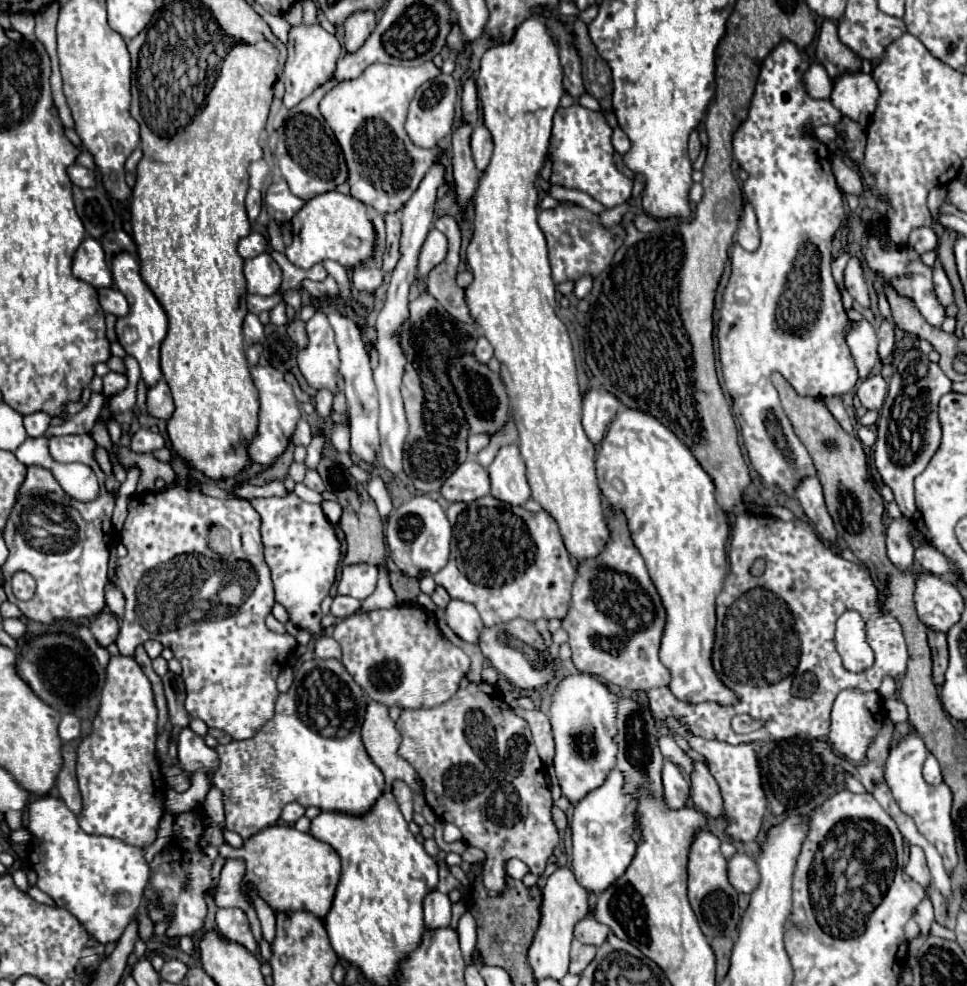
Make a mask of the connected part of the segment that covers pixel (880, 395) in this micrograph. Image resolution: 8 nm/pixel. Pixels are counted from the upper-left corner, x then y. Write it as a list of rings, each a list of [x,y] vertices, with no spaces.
[[[871,375],[859,385],[857,395],[863,407],[879,411],[883,407],[883,399],[887,397],[887,383],[881,375]]]

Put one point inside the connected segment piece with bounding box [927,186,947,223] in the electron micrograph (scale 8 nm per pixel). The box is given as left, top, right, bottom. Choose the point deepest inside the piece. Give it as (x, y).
(936, 196)

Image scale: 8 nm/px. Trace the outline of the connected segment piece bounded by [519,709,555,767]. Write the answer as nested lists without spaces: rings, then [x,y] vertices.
[[[521,709],[519,715],[529,723],[531,733],[533,733],[533,741],[535,741],[535,745],[537,745],[537,753],[539,753],[541,761],[549,767],[549,765],[553,763],[553,753],[555,753],[549,717],[547,717],[543,711],[539,711],[539,709],[535,709],[535,711]]]

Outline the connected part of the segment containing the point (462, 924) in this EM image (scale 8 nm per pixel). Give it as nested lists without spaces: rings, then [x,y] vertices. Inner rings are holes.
[[[465,911],[459,919],[459,927],[457,927],[457,933],[459,933],[459,943],[461,943],[461,951],[465,955],[465,963],[469,965],[471,963],[471,953],[475,949],[475,943],[477,943],[477,937],[475,937],[475,919],[469,911]]]

